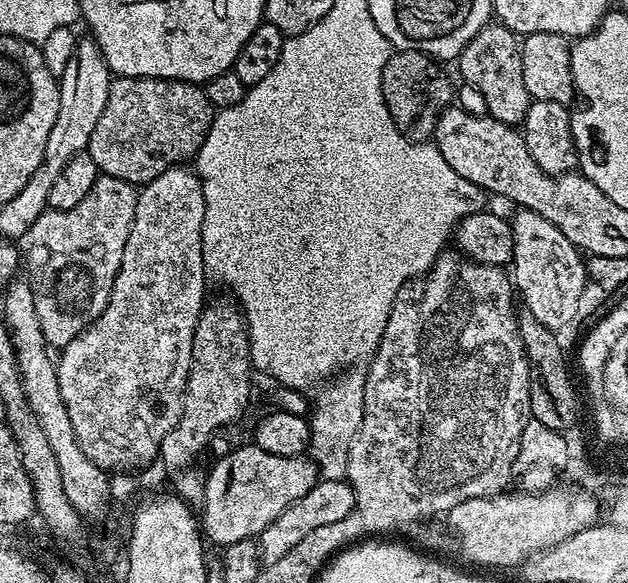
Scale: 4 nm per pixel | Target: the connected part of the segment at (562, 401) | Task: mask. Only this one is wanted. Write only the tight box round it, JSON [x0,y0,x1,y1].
[517,308,580,433]

